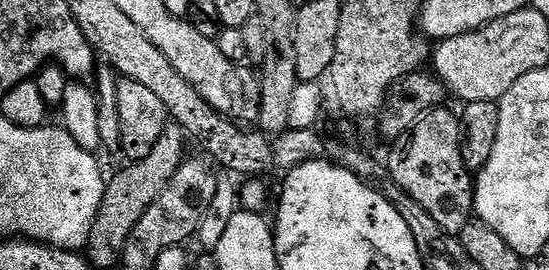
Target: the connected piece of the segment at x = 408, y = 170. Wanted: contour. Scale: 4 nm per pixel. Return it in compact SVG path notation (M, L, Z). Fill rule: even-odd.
M446 106L437 107L418 119L410 131L390 144L391 156L385 164L396 185L437 221L444 236L459 237L473 218L475 184L461 157L460 116L447 110Z

